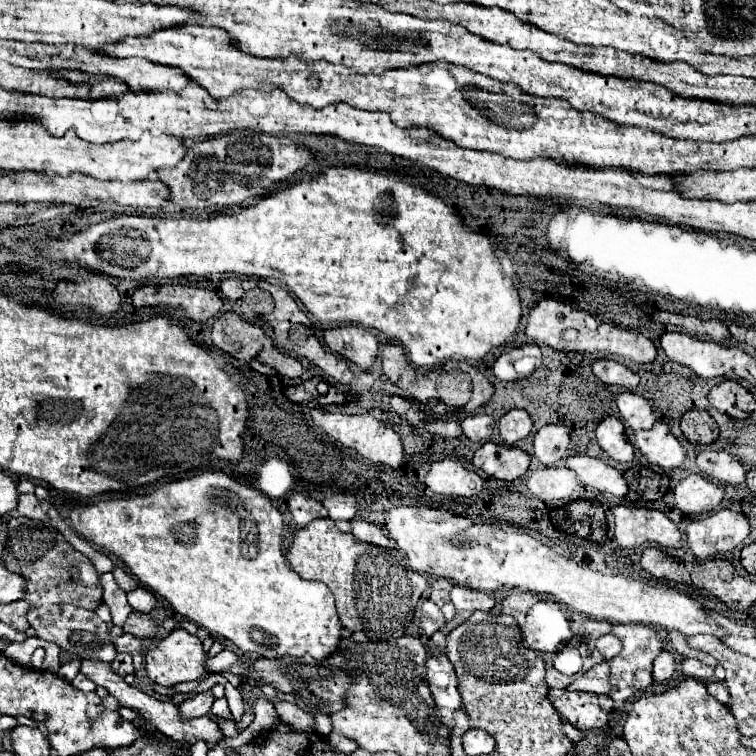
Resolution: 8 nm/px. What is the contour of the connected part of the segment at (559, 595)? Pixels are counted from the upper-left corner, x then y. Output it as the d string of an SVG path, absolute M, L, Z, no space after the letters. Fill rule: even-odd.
M395 507L385 515L385 527L393 541L399 547L409 551L409 567L417 573L433 573L435 577L445 577L457 581L463 587L475 587L481 591L497 591L497 589L521 589L539 595L553 595L557 603L565 605L571 611L585 613L587 617L605 619L611 623L643 623L661 627L665 631L677 629L687 637L707 633L715 637L725 637L727 631L719 627L703 607L701 601L689 597L687 593L679 593L667 587L653 587L643 581L635 581L623 575L603 575L597 571L575 571L575 561L553 553L547 545L531 545L531 537L525 533L509 533L491 523L475 523L467 517L459 517L447 513L443 509L429 507Z

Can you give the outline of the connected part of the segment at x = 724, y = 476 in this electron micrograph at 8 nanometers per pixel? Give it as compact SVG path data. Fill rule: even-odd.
M703 447L697 453L697 467L705 477L721 483L743 483L747 473L737 455L733 455L727 449L711 449L711 447Z

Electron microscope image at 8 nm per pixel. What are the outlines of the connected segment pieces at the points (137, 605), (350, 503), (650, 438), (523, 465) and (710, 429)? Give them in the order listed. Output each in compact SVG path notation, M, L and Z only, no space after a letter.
M137 587L135 591L131 591L131 607L133 607L135 611L149 613L149 611L155 609L155 605L157 605L157 599L155 599L155 595L153 595L149 589Z
M333 495L333 497L327 497L323 501L325 509L329 511L329 517L335 521L335 525L349 533L349 521L353 521L357 517L357 499L355 497L345 497L345 495Z
M659 421L649 431L637 431L635 445L651 465L657 465L665 471L679 467L685 459L685 447L671 433L669 425Z
M491 441L473 455L473 465L477 469L483 469L487 475L503 481L515 481L521 477L529 469L529 461L531 457L519 447L505 447Z
M691 409L681 417L681 429L685 437L695 445L711 445L719 437L715 419L703 409Z

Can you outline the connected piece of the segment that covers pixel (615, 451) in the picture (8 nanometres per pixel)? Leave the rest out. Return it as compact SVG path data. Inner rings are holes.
M607 417L603 419L597 429L597 441L601 449L615 461L619 463L629 463L633 459L633 445L629 443L625 435L625 427L617 417Z

